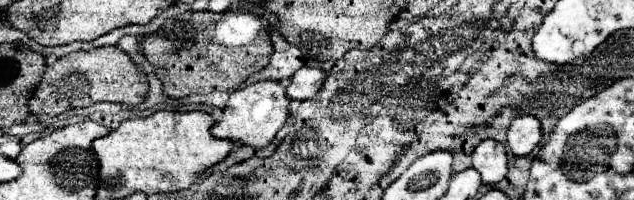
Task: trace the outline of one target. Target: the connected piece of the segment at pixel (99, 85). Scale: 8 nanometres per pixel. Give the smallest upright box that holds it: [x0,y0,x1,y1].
[28,45,148,123]

